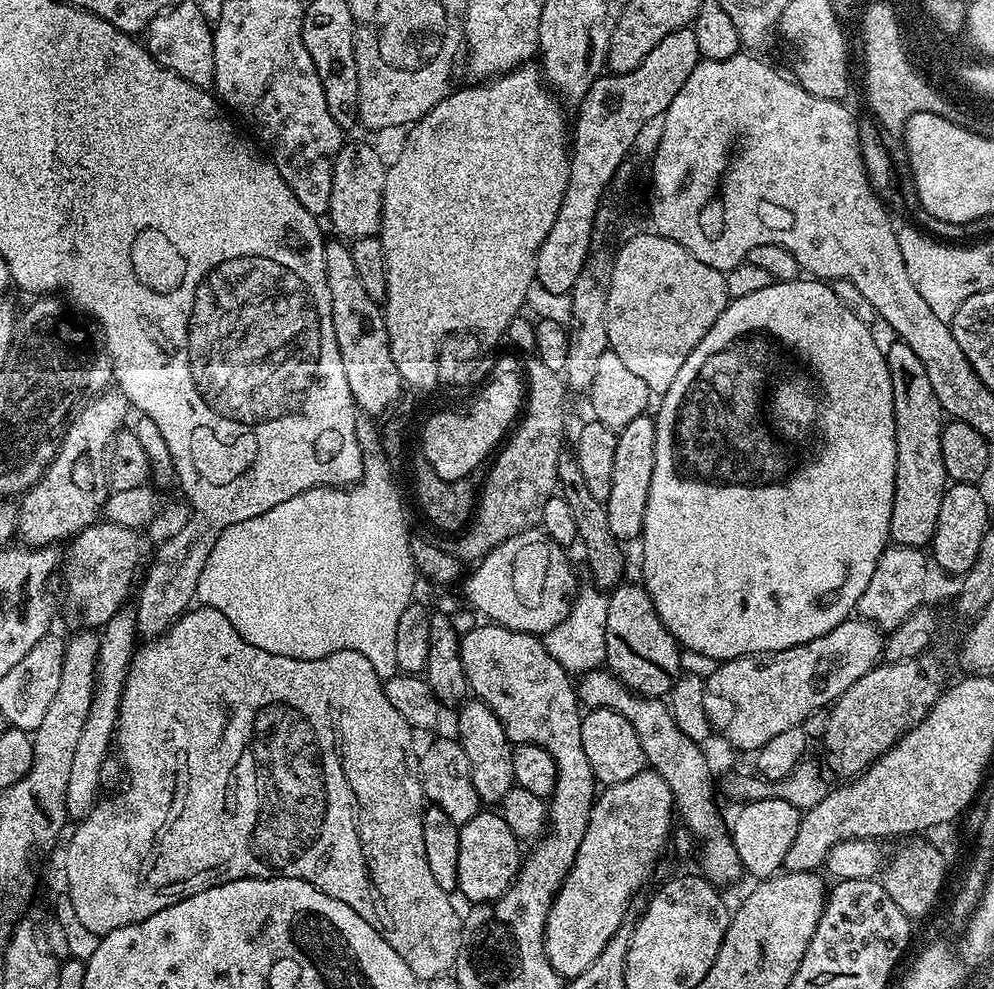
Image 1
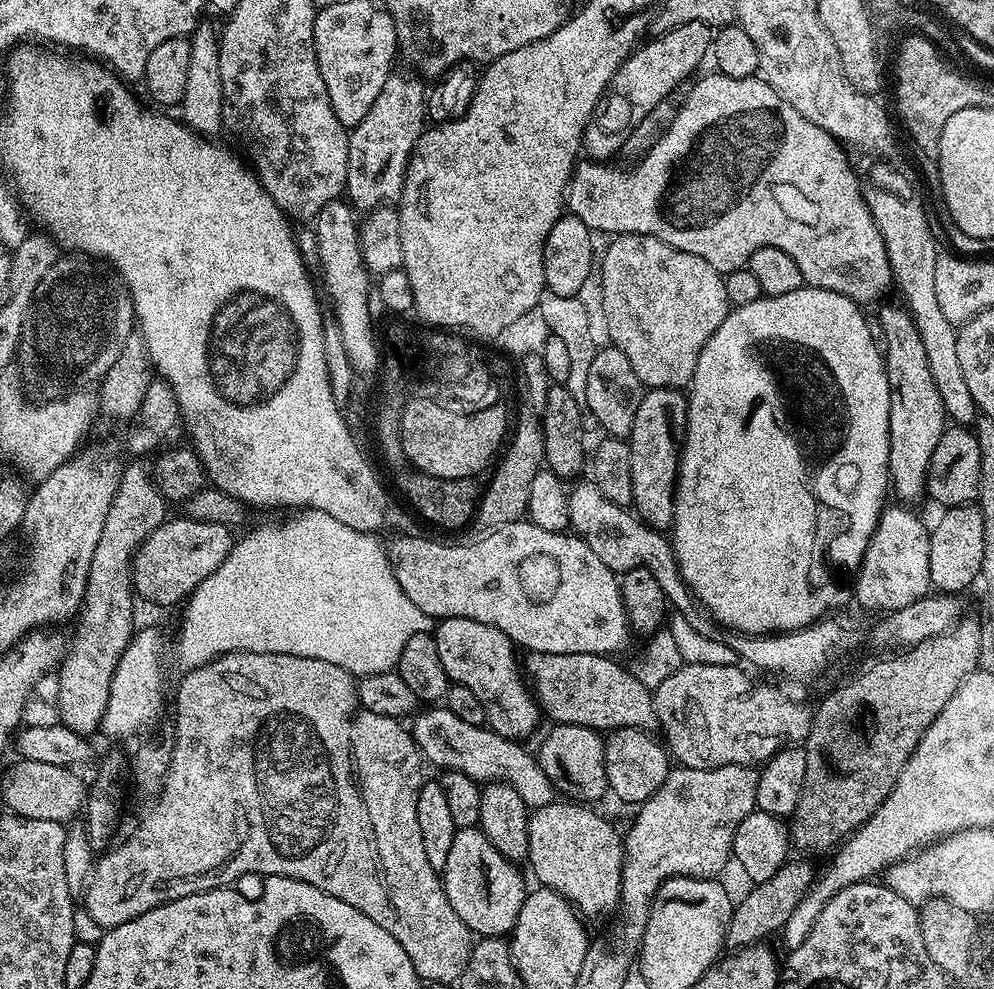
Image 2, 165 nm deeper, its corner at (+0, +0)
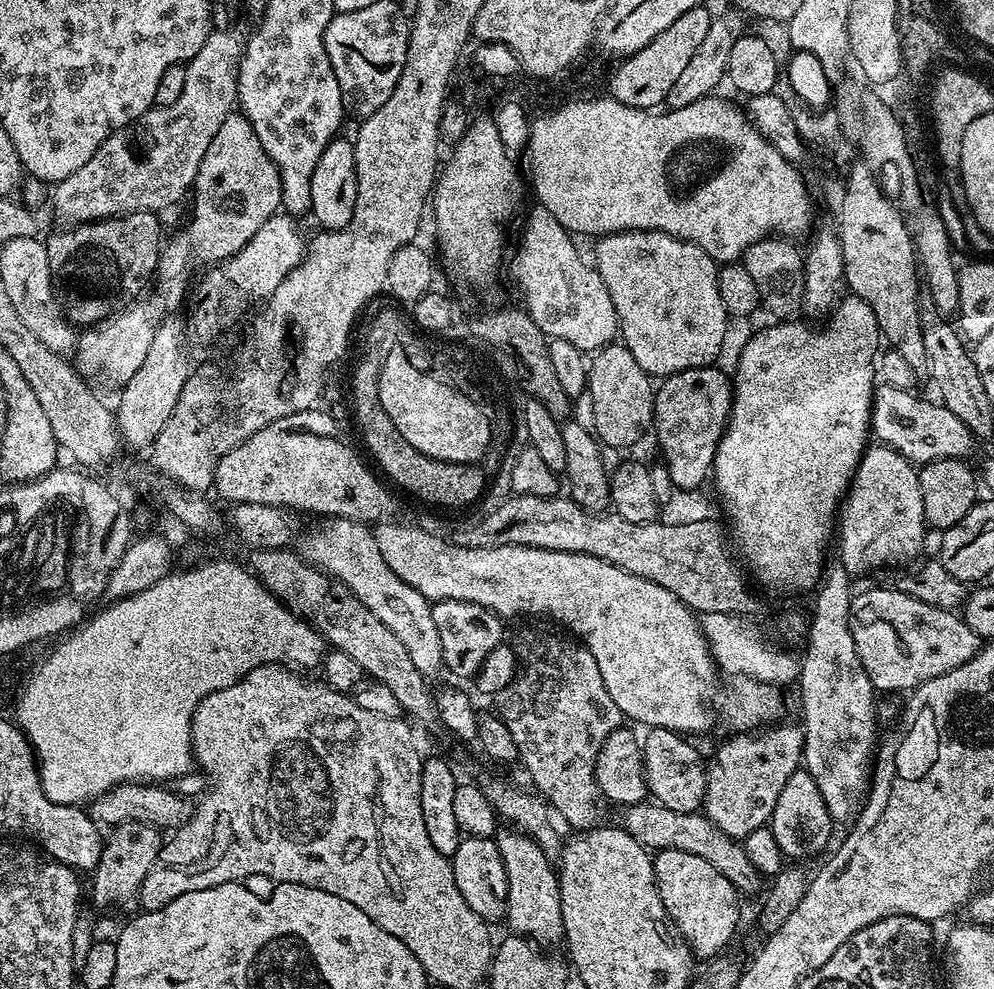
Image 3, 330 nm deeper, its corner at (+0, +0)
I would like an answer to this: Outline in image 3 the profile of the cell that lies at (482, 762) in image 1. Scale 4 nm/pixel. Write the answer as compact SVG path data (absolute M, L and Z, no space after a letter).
M511 826L501 827L494 839L498 846L498 854L502 854L502 866L506 866L506 924L512 927L509 929L515 935L523 936L542 946L556 943L559 945L564 939L564 923L560 901L560 878L554 869L553 861L546 858L546 854L529 836Z

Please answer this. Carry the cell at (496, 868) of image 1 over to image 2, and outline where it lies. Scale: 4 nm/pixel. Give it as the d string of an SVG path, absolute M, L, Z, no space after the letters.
M479 827L461 828L454 834L454 843L450 846L450 854L446 858L446 866L442 873L444 893L458 918L473 934L480 938L504 938L511 933L512 927L518 922L518 914L524 905L526 887L524 876L517 865L508 860Z

